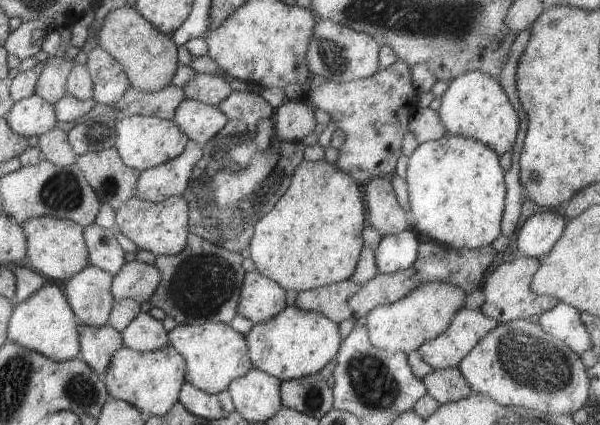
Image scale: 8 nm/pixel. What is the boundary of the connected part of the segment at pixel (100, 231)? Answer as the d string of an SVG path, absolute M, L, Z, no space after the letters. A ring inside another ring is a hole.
M95 223L82 227L88 252L88 264L110 272L112 276L125 263L123 249L117 244L113 229L101 228Z

